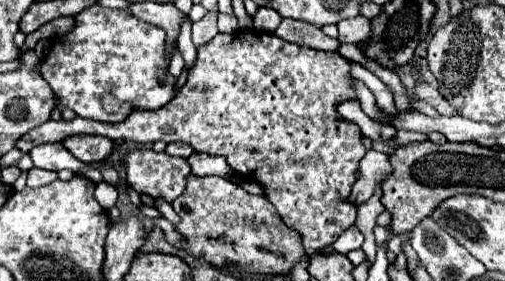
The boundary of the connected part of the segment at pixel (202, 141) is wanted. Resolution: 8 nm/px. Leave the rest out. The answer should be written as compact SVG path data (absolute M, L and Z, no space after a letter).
M239 29L235 33L219 33L197 49L197 63L189 71L185 87L163 109L137 109L125 121L111 125L83 117L75 117L71 121L49 119L31 129L27 137L19 139L17 147L27 153L35 145L63 141L71 135L103 135L135 143L183 141L191 145L193 151L225 157L237 175L265 185L265 197L275 205L285 225L301 233L303 247L323 249L333 245L337 237L355 223L357 211L353 205L347 205L343 197L351 191L351 185L355 183L353 173L359 169L359 161L367 153L361 143L359 127L339 119L337 103L345 99L355 99L355 91L351 87L349 65L339 53L307 49L269 33Z

